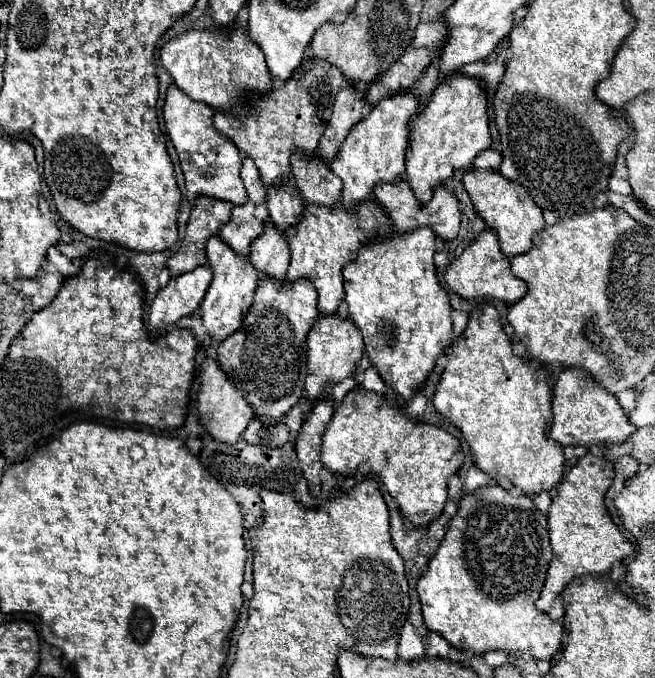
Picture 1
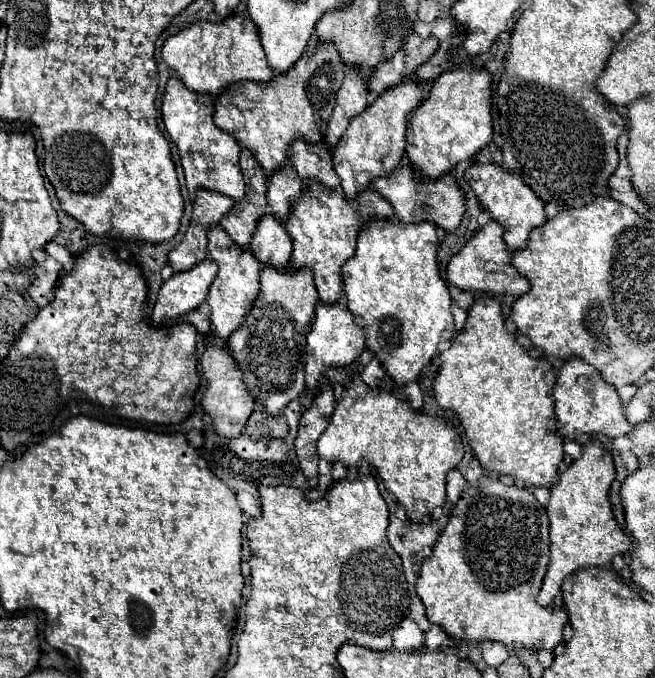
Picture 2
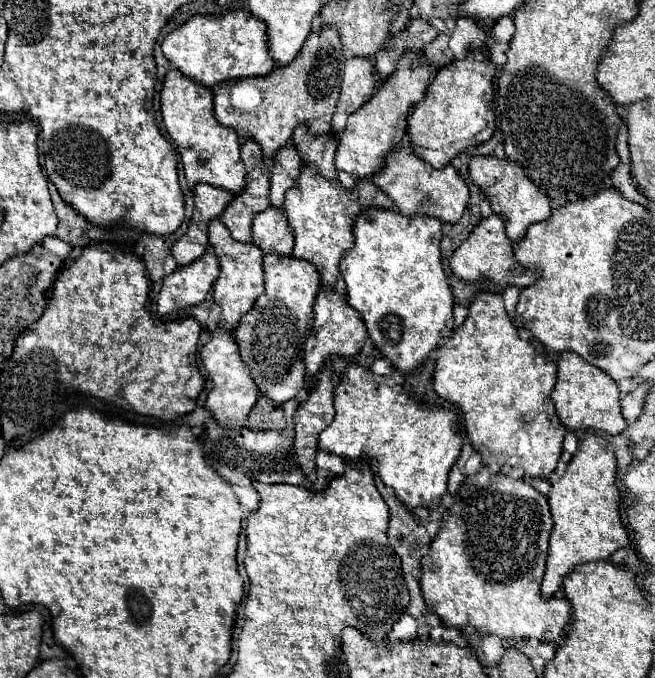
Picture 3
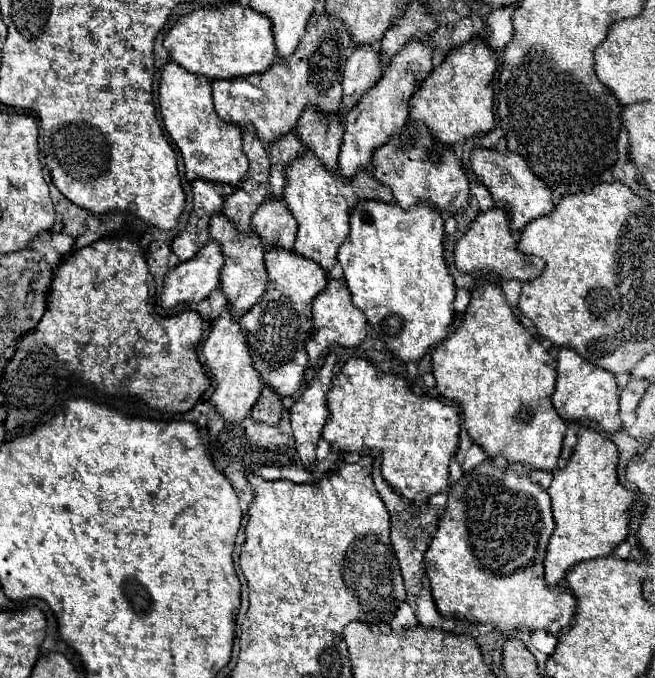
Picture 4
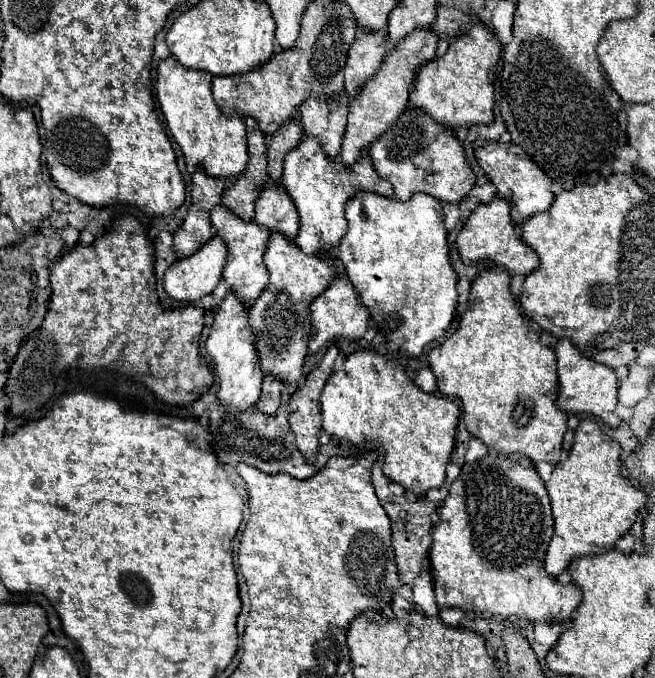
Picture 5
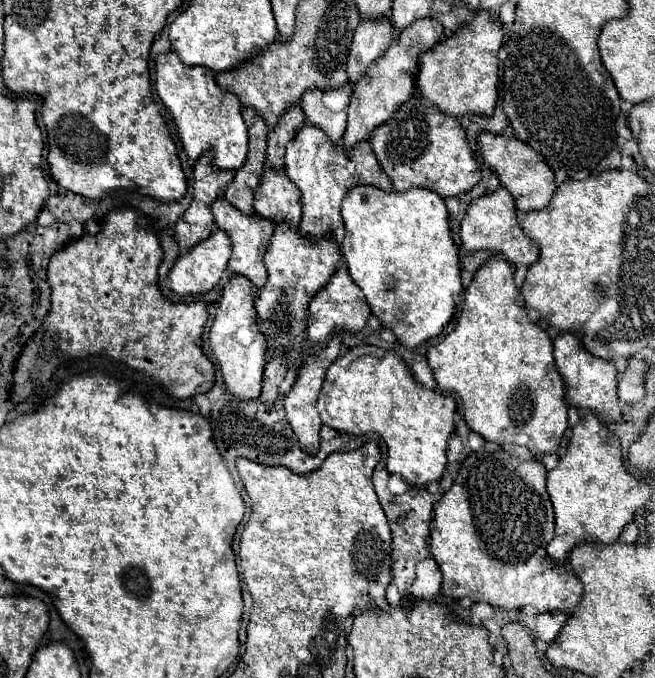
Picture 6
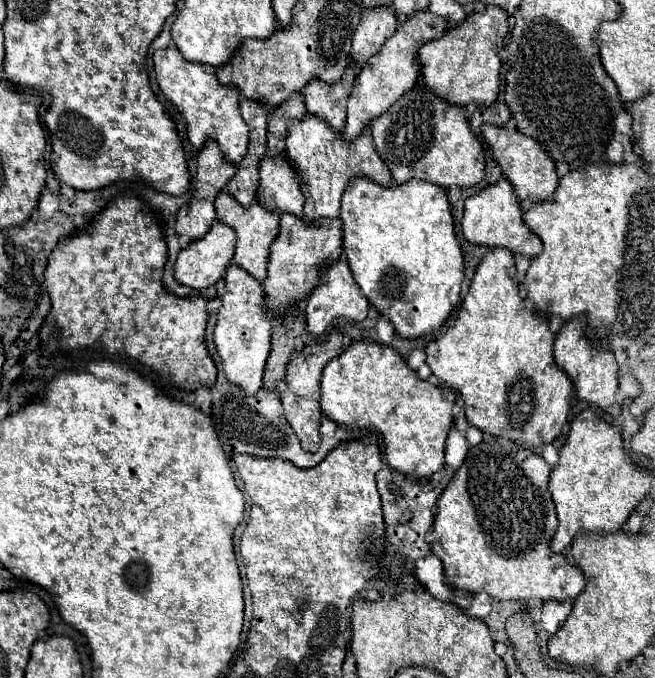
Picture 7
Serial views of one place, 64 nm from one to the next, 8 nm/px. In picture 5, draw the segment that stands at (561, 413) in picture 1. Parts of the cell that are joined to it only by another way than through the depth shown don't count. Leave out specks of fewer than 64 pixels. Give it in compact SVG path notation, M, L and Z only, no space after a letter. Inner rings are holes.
M560 340L556 344L556 360L558 360L558 396L556 406L566 414L588 414L600 418L606 426L620 426L620 418L616 416L618 406L618 380L612 368L592 362L584 358L572 342Z

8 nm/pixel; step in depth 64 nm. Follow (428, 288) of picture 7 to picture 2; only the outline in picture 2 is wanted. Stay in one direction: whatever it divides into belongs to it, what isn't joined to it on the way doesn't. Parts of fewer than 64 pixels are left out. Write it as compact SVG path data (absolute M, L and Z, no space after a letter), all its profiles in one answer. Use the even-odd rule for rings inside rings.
M368 222L368 226L360 232L354 258L346 260L342 266L348 310L360 318L368 350L378 358L378 362L384 366L386 374L394 380L398 388L418 380L422 368L428 366L432 362L432 356L440 350L440 346L444 342L450 342L454 336L454 320L450 314L452 300L448 294L448 286L438 272L436 248L436 226L430 222Z

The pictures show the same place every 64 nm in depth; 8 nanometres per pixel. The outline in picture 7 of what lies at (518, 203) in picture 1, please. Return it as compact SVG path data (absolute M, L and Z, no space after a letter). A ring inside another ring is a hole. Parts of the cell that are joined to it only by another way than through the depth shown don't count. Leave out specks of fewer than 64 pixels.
M482 126L482 142L488 146L492 160L502 168L504 178L512 184L514 194L518 196L520 202L532 202L540 204L552 198L556 186L558 186L558 176L556 176L556 166L554 162L536 146L534 138L528 138L520 134L516 128L496 128L496 126Z

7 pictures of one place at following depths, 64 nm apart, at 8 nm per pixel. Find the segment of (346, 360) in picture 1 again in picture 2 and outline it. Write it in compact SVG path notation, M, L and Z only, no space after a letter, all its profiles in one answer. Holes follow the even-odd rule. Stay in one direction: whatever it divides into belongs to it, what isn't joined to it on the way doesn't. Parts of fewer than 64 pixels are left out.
M318 304L316 306L316 320L306 336L306 386L308 390L318 390L320 380L328 368L346 368L348 364L356 362L358 356L364 350L364 332L360 324L354 320L352 312L340 304L328 306L328 304Z

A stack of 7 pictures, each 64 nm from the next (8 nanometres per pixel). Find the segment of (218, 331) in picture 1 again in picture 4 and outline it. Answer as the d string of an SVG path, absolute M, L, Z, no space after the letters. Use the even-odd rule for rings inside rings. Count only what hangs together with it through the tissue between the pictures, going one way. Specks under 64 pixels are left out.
M224 214L212 216L210 236L212 236L212 240L216 240L222 246L222 254L224 254L224 266L220 272L220 290L226 296L228 312L234 318L242 318L256 304L256 300L262 298L262 294L266 290L266 268L262 262L264 244L254 234L250 234L250 236L236 234L236 226L232 226L232 222L226 222Z

